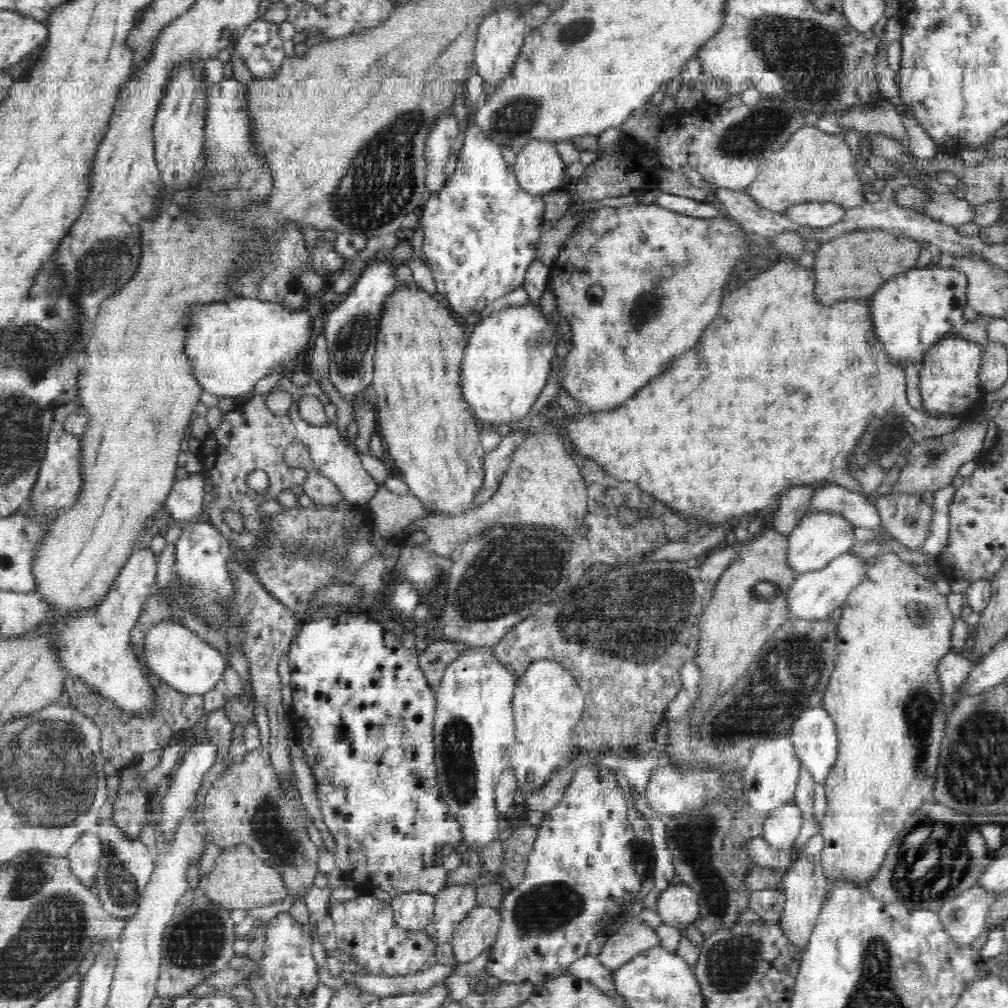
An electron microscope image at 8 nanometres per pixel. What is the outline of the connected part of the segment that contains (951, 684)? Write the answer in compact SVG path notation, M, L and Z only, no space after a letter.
M950 650L940 659L937 669L944 699L953 698L952 694L968 678L972 668L965 653Z

